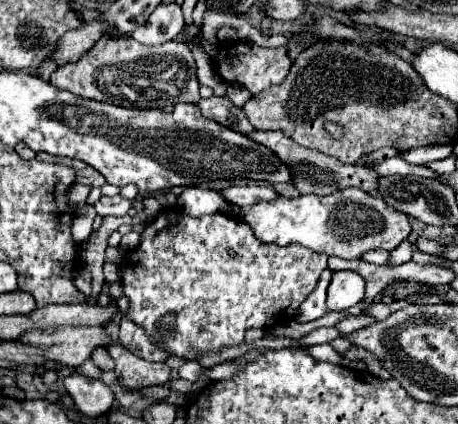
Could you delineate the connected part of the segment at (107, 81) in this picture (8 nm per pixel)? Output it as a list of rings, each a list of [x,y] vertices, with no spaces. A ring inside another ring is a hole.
[[[101,35],[101,39],[75,63],[65,63],[51,73],[49,83],[83,99],[103,101],[129,109],[165,109],[167,105],[201,101],[197,67],[187,43],[173,39],[159,47],[145,47],[131,37]]]

